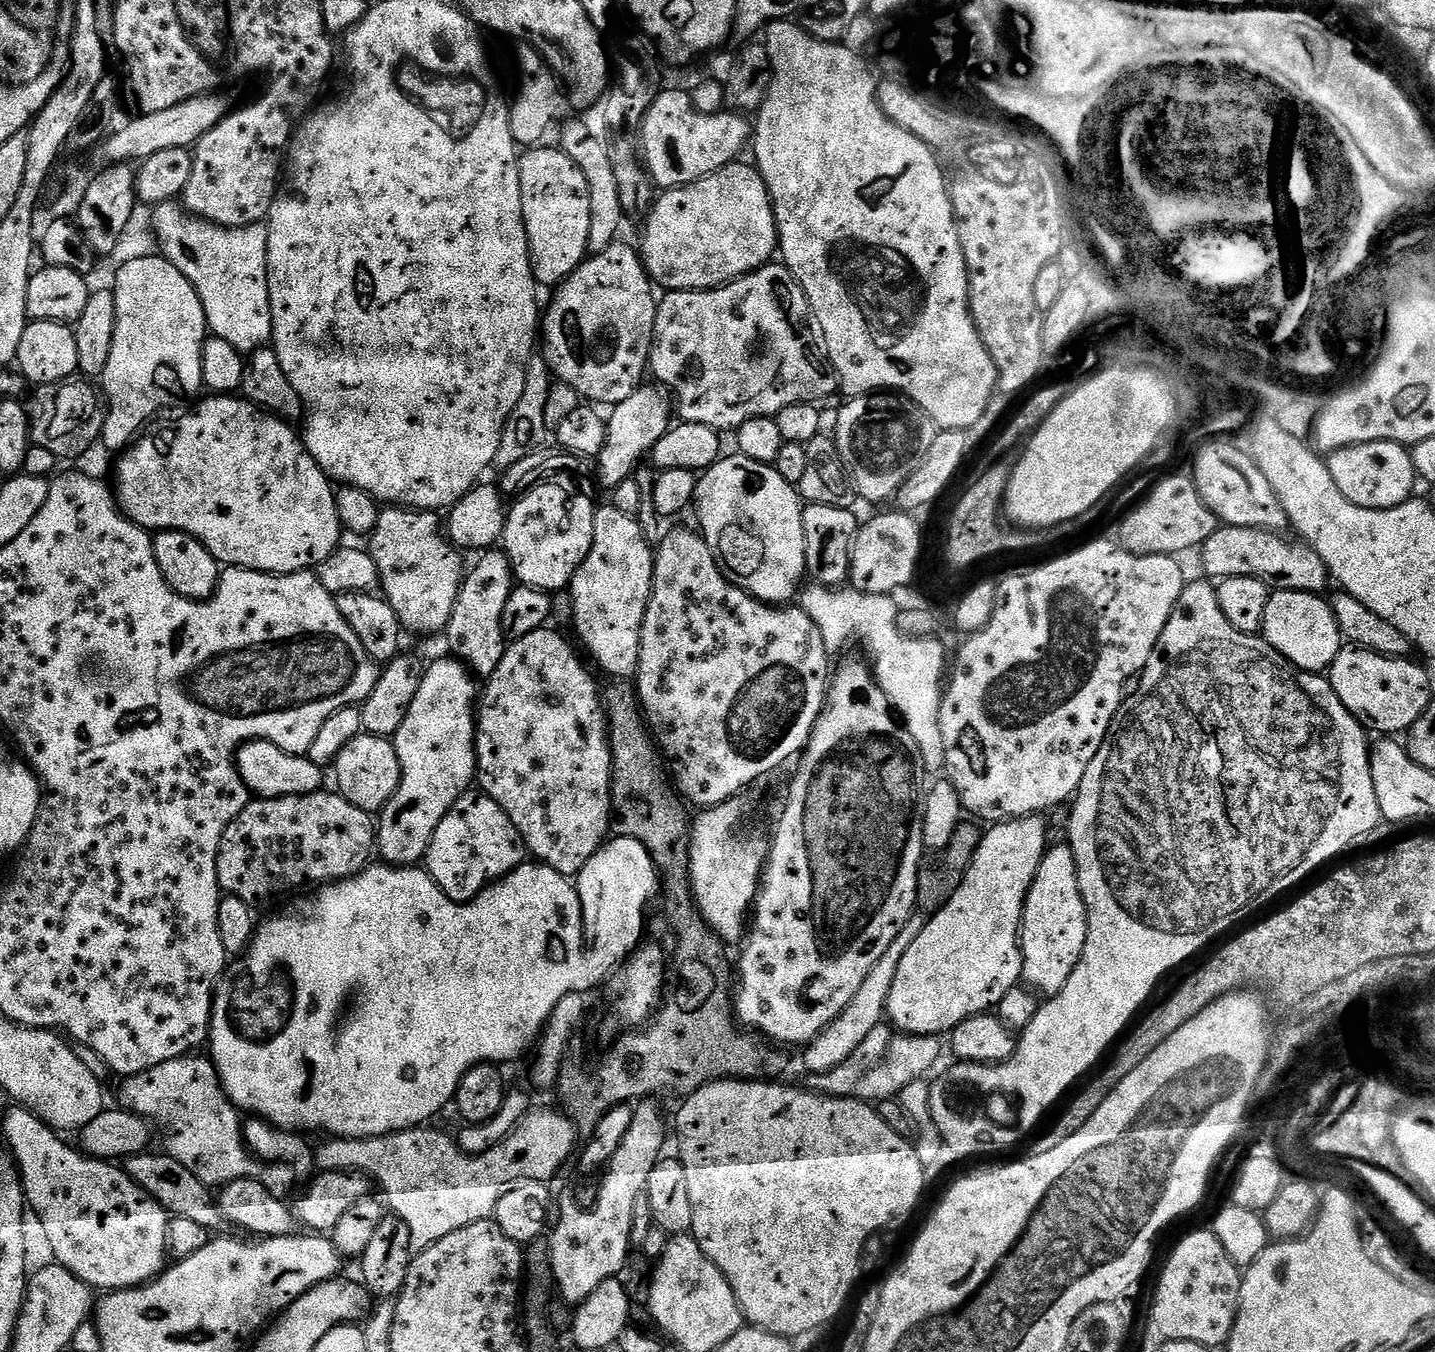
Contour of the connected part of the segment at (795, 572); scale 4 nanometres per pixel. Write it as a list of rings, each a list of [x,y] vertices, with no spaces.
[[[739,454],[727,456],[703,469],[696,481],[694,508],[696,504],[696,516],[700,519],[699,531],[729,582],[765,604],[787,605],[791,601],[788,599],[797,595],[802,584],[800,579],[806,576],[806,540],[802,534],[804,504],[797,485],[786,482],[771,464],[754,462],[754,458]]]

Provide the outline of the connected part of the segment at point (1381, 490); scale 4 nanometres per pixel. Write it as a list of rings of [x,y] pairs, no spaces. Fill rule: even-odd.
[[[1372,440],[1369,444],[1337,448],[1327,457],[1326,463],[1330,478],[1334,478],[1334,486],[1338,486],[1345,498],[1360,508],[1393,508],[1413,499],[1415,492],[1412,491],[1418,485],[1411,451],[1392,440]]]

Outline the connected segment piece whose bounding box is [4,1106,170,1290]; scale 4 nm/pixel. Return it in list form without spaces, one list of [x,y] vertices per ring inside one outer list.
[[[12,1106],[12,1109],[4,1116],[4,1140],[9,1144],[10,1155],[16,1162],[17,1168],[20,1170],[20,1183],[24,1186],[24,1199],[27,1207],[32,1208],[40,1215],[40,1228],[44,1231],[44,1236],[48,1239],[48,1244],[52,1247],[55,1263],[63,1266],[66,1270],[70,1270],[70,1274],[74,1274],[84,1284],[87,1284],[89,1288],[93,1290],[119,1290],[122,1288],[137,1288],[140,1284],[146,1284],[150,1280],[156,1279],[166,1267],[166,1261],[169,1259],[170,1253],[168,1250],[168,1221],[170,1214],[165,1208],[162,1207],[150,1194],[146,1194],[146,1190],[142,1190],[137,1186],[124,1171],[123,1167],[117,1166],[115,1163],[95,1159],[83,1151],[71,1148],[70,1145],[64,1144],[64,1140],[59,1131],[54,1128],[48,1127],[44,1121],[40,1120],[28,1111],[26,1108],[19,1106]]]

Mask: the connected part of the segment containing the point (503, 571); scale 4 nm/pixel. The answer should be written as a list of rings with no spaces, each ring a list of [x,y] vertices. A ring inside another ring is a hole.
[[[488,550],[472,569],[467,569],[460,586],[460,597],[454,602],[454,608],[448,618],[446,637],[452,647],[451,655],[459,658],[473,673],[481,672],[484,678],[491,676],[505,650],[506,637],[502,626],[502,610],[506,606],[506,598],[514,587],[512,564],[500,550]]]

